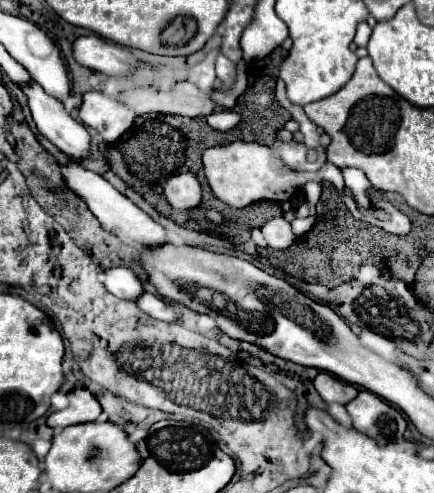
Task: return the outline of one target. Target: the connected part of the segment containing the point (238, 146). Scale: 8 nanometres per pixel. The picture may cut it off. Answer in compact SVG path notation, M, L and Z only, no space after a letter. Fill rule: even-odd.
M232 142L228 146L208 148L202 160L212 192L232 208L246 208L248 204L260 200L286 202L298 194L298 190L308 181L308 174L286 168L268 146L256 142Z

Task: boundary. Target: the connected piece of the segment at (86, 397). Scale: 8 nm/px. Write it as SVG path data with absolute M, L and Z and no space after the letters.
M76 388L68 392L68 408L54 412L48 416L48 426L50 428L66 428L72 424L84 424L84 422L96 422L98 416L102 414L102 408L98 400L86 390L86 388Z

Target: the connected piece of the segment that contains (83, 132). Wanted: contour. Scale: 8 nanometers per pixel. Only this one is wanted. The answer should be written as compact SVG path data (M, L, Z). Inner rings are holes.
M30 82L22 88L28 106L32 110L32 118L40 134L44 134L54 146L58 146L64 154L74 158L92 158L90 154L90 134L84 124L76 122L54 96L46 94L36 82Z

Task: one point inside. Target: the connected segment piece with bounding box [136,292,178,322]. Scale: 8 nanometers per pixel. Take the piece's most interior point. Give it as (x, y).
(150, 303)

